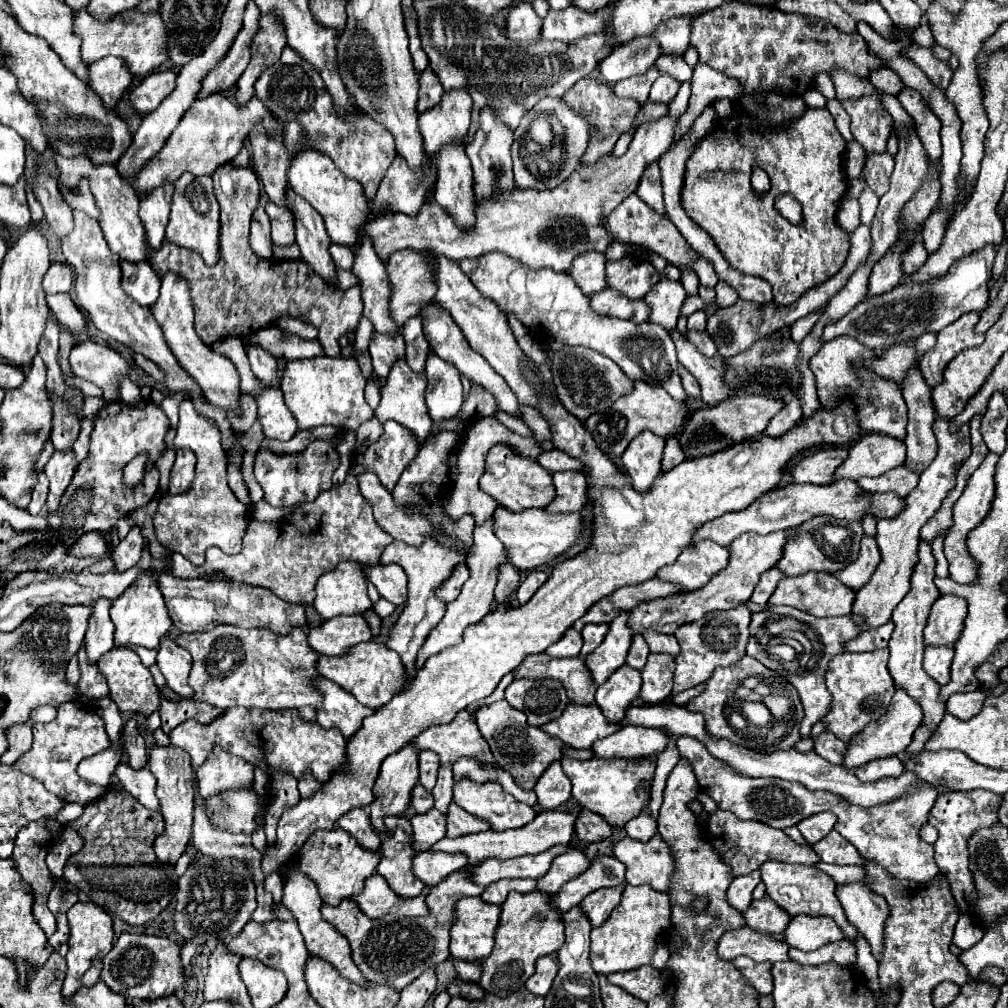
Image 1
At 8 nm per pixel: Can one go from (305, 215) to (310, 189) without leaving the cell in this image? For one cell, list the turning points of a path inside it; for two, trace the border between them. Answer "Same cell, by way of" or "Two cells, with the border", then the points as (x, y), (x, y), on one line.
Two cells, with the border (290, 188), (298, 196), (304, 198), (322, 216), (326, 230), (333, 243)

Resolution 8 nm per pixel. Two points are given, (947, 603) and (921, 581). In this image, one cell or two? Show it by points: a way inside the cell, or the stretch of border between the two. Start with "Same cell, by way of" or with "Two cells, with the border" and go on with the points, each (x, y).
Two cells, with the border (925, 647), (923, 631), (924, 628), (927, 626), (927, 621), (932, 606), (936, 603), (936, 600), (941, 596), (941, 593)

